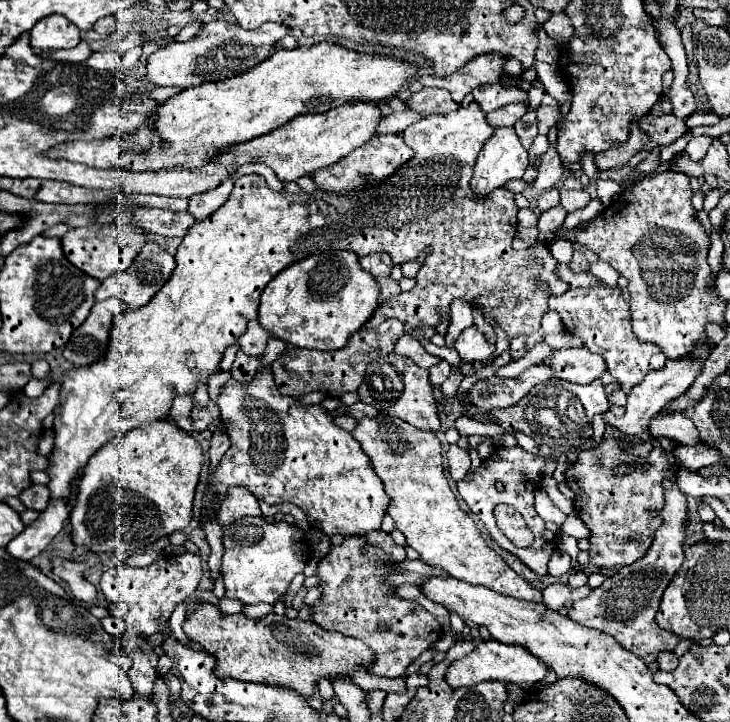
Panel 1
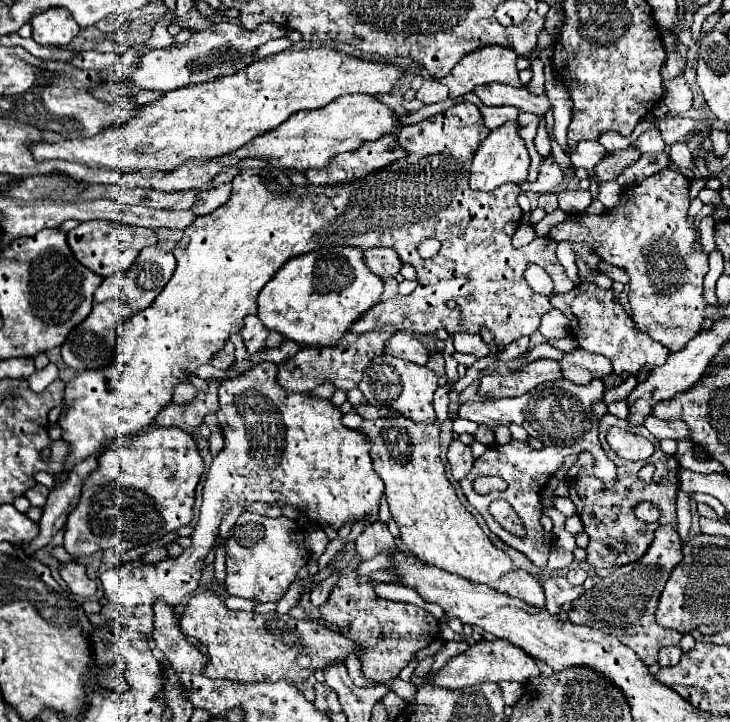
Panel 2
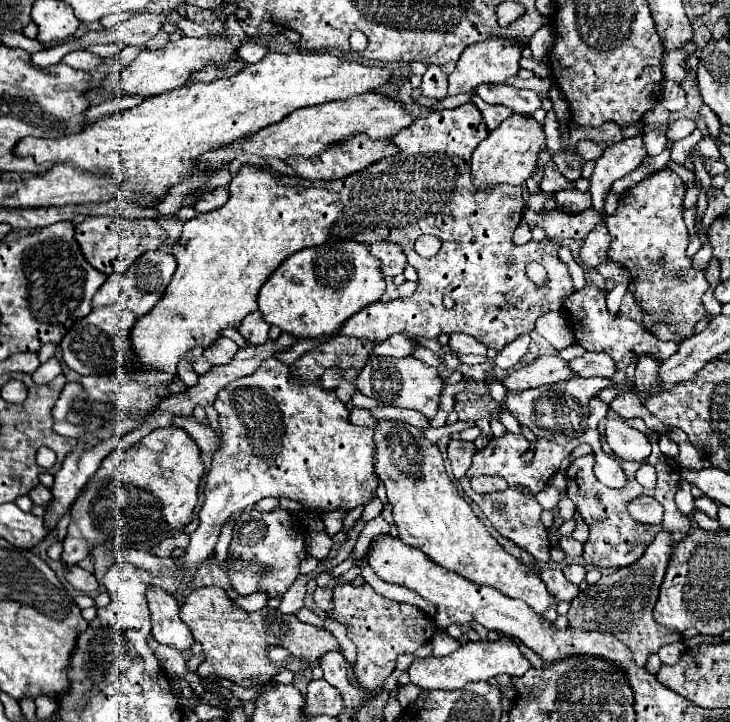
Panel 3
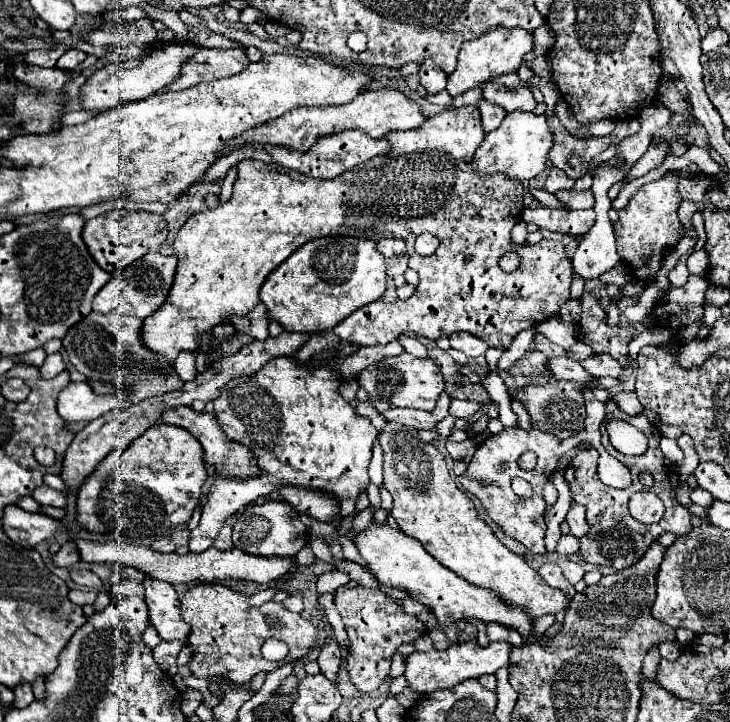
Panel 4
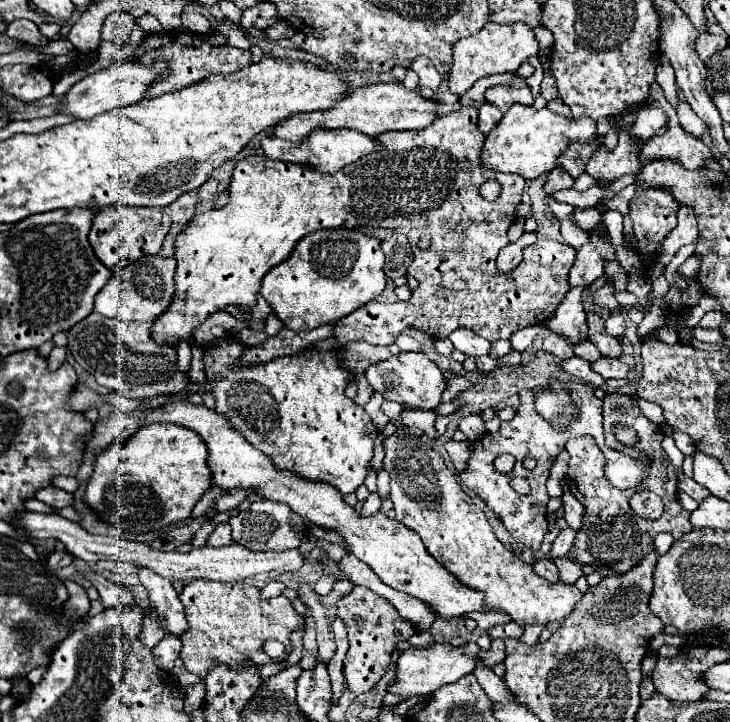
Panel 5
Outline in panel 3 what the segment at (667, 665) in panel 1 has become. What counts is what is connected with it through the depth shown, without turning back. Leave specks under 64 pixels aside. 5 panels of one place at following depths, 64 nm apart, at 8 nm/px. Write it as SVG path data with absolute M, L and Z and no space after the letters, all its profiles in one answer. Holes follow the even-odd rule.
M676 642L676 644L666 644L658 650L658 656L662 660L662 664L676 664L680 660L680 656L686 652L684 642Z

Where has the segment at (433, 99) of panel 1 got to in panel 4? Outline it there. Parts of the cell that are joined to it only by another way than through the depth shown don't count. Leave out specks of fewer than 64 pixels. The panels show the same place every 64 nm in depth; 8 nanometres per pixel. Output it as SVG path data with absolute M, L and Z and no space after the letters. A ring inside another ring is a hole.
M430 58L422 62L418 74L420 74L420 84L426 88L428 94L438 94L446 88L446 74Z

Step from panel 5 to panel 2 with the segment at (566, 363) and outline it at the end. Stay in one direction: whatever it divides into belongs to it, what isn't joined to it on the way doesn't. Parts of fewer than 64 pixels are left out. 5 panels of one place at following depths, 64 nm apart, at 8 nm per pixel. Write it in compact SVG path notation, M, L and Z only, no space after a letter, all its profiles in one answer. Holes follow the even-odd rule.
M536 360L524 366L522 370L510 374L500 374L500 372L486 374L478 384L478 394L482 394L486 400L512 398L530 392L538 384L552 382L558 378L562 376L560 376L560 364L556 360Z

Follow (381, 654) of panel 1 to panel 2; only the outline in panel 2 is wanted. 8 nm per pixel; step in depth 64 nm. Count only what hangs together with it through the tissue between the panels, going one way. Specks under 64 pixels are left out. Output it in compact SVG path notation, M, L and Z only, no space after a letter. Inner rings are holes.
M346 542L344 548L330 560L330 564L334 568L340 568L340 578L334 584L328 602L318 608L320 620L324 620L330 626L338 626L340 632L344 632L344 636L356 640L358 644L364 644L364 660L360 662L362 662L362 672L368 680L386 682L396 678L418 650L438 640L440 622L430 612L414 604L390 602L386 598L380 598L374 592L372 582L358 580L356 568L360 560L354 542Z

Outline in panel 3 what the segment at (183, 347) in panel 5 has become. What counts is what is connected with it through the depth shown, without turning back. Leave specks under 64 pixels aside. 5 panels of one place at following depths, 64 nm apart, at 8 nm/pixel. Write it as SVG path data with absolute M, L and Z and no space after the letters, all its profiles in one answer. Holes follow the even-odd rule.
M180 364L180 368L178 368L178 378L180 378L186 386L196 386L198 383L198 376L196 376L196 372L192 370L190 364Z

